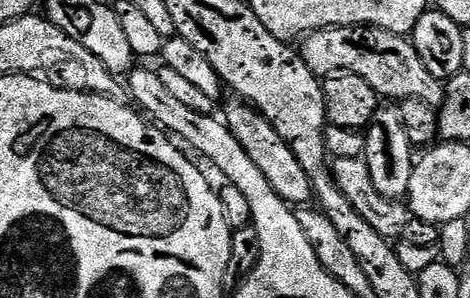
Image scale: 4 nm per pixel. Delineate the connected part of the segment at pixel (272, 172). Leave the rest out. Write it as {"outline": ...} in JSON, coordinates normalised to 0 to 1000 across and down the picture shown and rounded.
{"outline":[[[526,346],[502,349],[511,352],[489,356],[472,393],[485,436],[498,453],[498,466],[506,466],[506,480],[515,480],[515,507],[523,507],[523,520],[532,520],[532,534],[540,534],[549,574],[557,574],[557,587],[566,587],[566,614],[574,614],[574,628],[583,628],[583,641],[604,671],[606,688],[615,695],[653,691],[668,661],[664,617],[651,574],[643,574],[643,547],[634,547],[634,534],[626,534],[626,507],[617,507],[617,493],[604,477],[600,453],[591,453],[591,440],[583,440],[579,416],[547,366],[538,366]]]}

